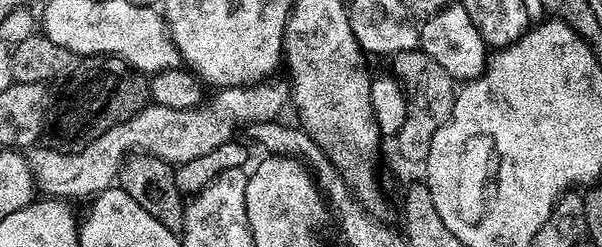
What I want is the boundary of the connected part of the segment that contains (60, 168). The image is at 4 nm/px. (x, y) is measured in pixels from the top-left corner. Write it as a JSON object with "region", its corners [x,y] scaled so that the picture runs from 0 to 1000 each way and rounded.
{"region":[[[442,316],[427,340],[404,356],[369,356],[354,405],[354,453],[342,429],[291,445],[284,429],[249,417],[231,462],[184,510],[158,575],[128,615],[110,615],[93,591],[61,591],[47,619],[45,644],[60,757],[81,802],[153,802],[163,777],[189,757],[199,717],[201,668],[216,623],[241,619],[289,672],[317,656],[337,623],[370,591],[370,575],[389,563],[394,502],[412,510],[462,482],[472,437],[483,421],[483,340],[478,320]]]}

